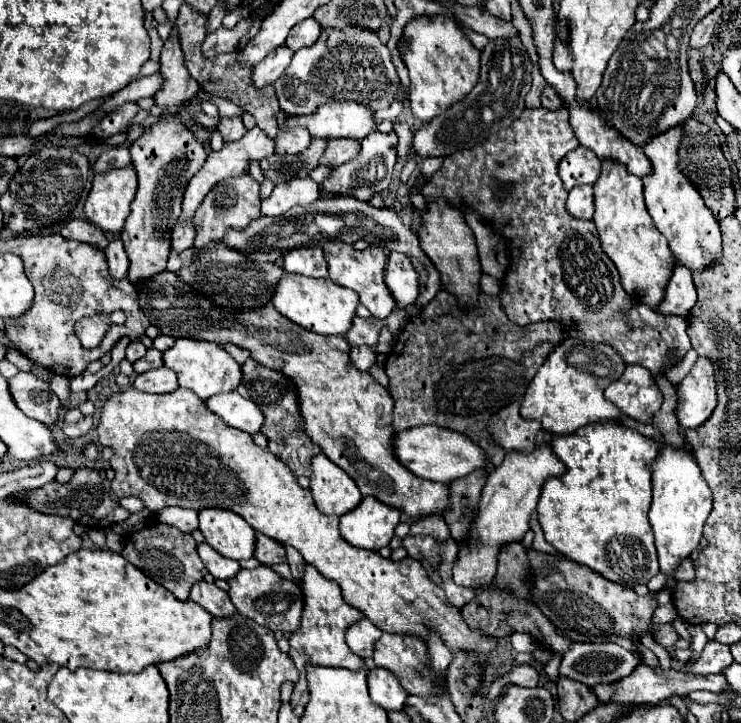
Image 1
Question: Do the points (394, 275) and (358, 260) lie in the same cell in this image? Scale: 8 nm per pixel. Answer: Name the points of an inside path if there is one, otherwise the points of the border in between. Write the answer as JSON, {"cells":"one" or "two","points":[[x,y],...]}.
{"cells":"two","points":[[387,252],[388,262],[386,265],[384,279],[386,287],[389,289],[390,295],[393,297],[394,303],[396,303],[396,308]]}

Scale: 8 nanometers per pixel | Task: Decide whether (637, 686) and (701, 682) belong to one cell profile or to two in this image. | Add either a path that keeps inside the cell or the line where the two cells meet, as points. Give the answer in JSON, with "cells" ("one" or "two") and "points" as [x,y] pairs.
{"cells":"one","points":[[640,682]]}

